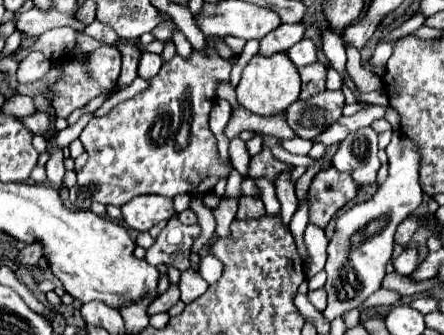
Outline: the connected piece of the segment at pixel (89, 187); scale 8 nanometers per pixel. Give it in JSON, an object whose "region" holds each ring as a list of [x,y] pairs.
{"region":[[[206,37],[206,49],[194,49],[186,59],[182,55],[174,55],[170,61],[162,63],[158,75],[148,79],[148,87],[140,91],[136,97],[118,103],[108,115],[90,119],[84,127],[80,141],[86,149],[88,163],[78,171],[78,183],[70,189],[70,203],[78,209],[88,209],[92,201],[100,201],[104,205],[128,203],[132,197],[142,193],[156,193],[164,197],[174,197],[178,193],[210,193],[220,175],[228,175],[230,167],[218,159],[216,137],[208,127],[208,113],[216,97],[216,89],[220,83],[226,83],[230,77],[232,65],[220,57],[216,45],[224,41],[224,37]]]}

